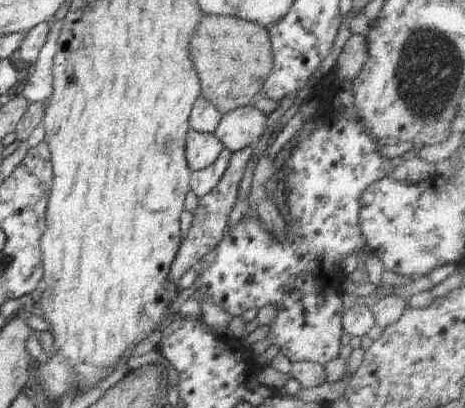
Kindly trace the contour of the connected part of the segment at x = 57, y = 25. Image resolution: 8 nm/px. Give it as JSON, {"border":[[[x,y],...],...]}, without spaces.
{"border":[[[53,19],[49,22],[50,29],[47,39],[37,56],[35,71],[29,76],[24,88],[17,90],[27,101],[31,103],[41,103],[43,105],[43,115],[47,111],[51,92],[53,91],[52,65],[56,54],[56,47],[59,39],[59,30],[62,28],[62,21]]]}

